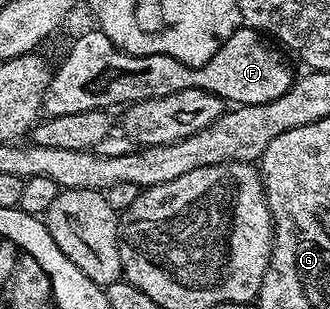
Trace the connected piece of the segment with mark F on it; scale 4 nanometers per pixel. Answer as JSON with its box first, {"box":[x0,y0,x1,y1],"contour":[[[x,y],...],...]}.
{"box":[186,26,294,106],"contour":[[[247,26],[239,27],[207,64],[200,67],[186,66],[186,74],[198,74],[198,82],[190,82],[190,85],[198,90],[206,90],[234,106],[255,106],[279,99],[284,92],[290,90],[294,72],[286,60],[287,55],[263,41],[265,39],[259,31]]]}

